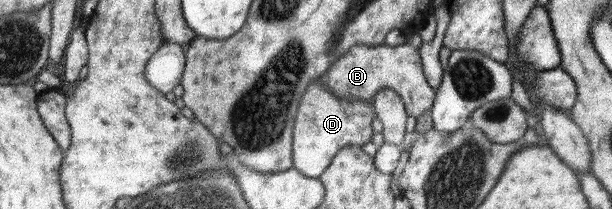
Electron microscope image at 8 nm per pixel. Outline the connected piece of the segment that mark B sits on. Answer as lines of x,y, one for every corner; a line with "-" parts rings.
364,44
352,46
344,56
340,56
330,64
327,71
318,79
329,88
330,92
344,100
357,98
373,102
378,92
384,88
391,88
402,99
407,116
412,116
415,120
427,110
431,110
436,94
424,76
418,49
414,49
409,44
394,48
385,44
376,47

